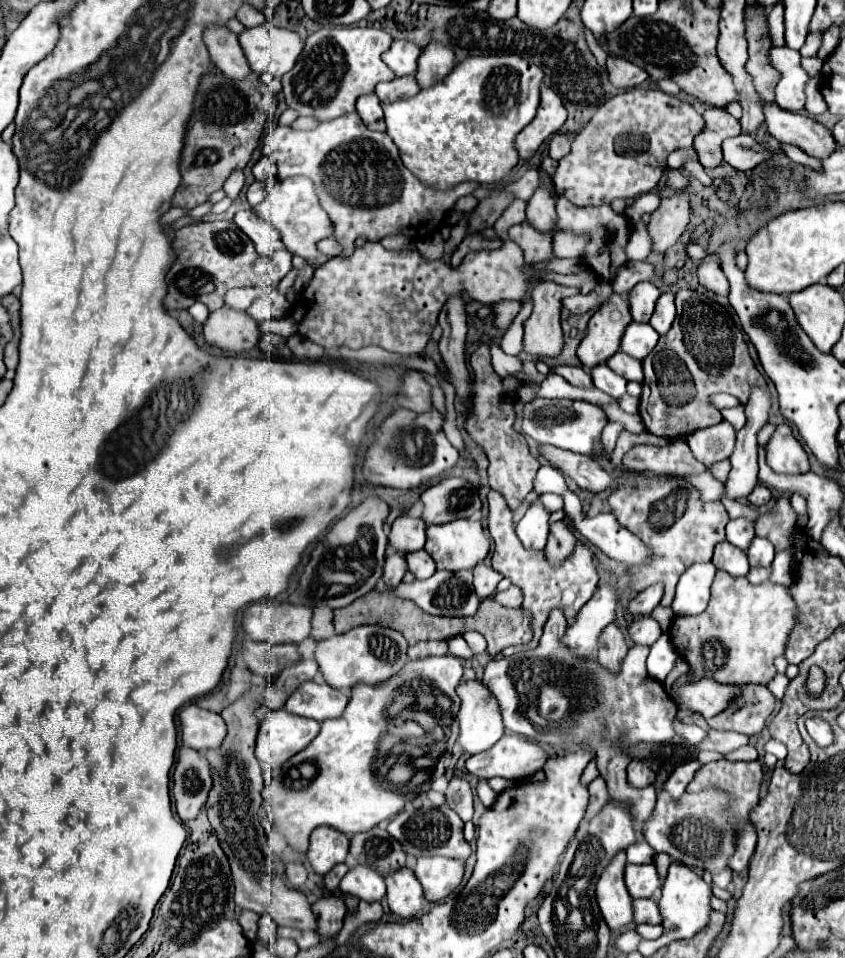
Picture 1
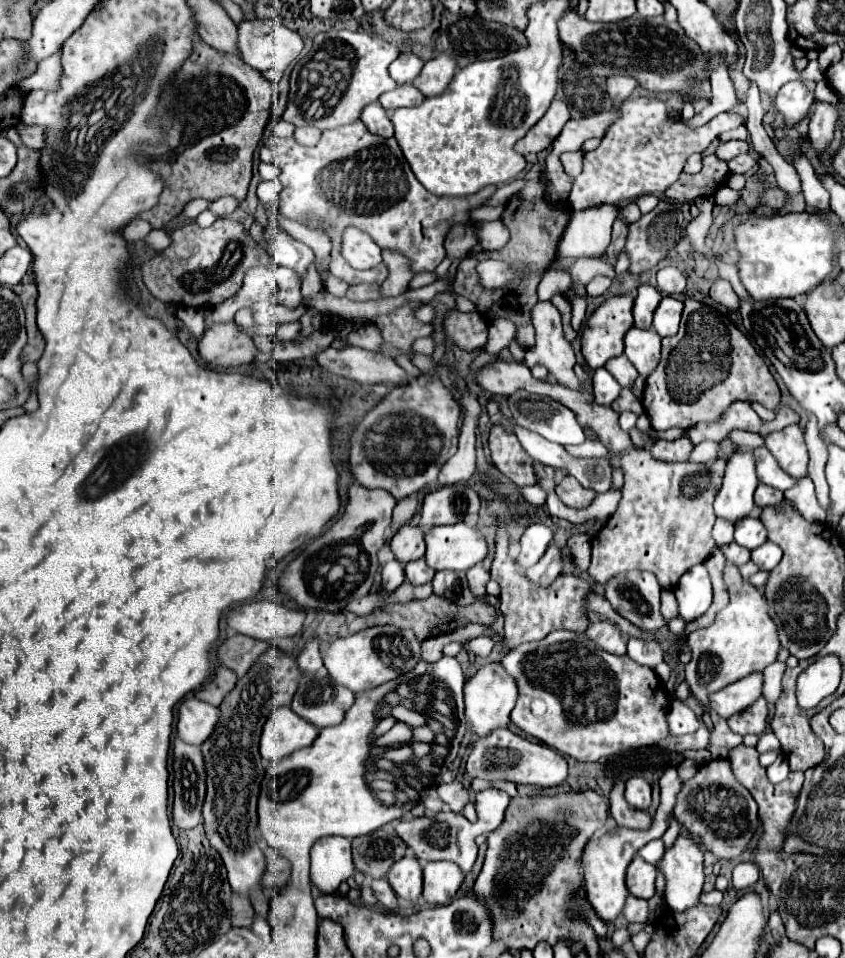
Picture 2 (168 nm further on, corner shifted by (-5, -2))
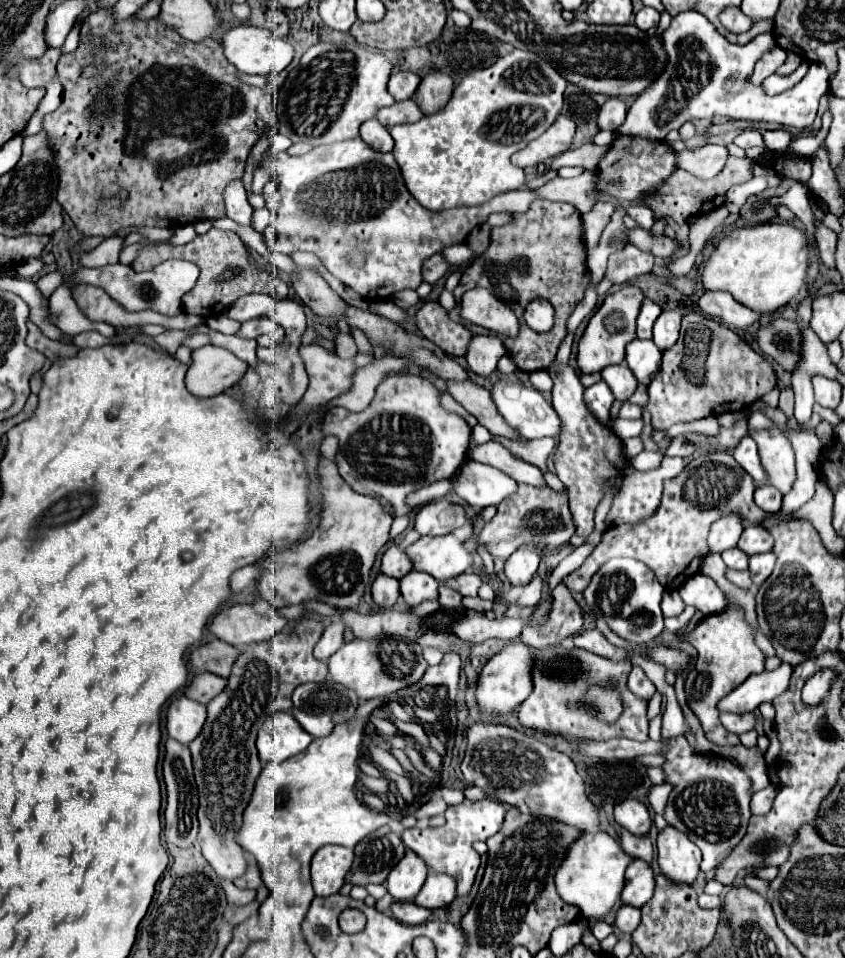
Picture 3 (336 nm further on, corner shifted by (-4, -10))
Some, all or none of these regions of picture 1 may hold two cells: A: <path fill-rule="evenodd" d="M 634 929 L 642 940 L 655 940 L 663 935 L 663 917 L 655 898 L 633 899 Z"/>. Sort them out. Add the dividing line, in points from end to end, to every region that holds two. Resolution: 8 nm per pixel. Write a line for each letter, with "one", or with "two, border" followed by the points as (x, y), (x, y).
A: two, border (661, 924), (636, 923), (634, 925)

